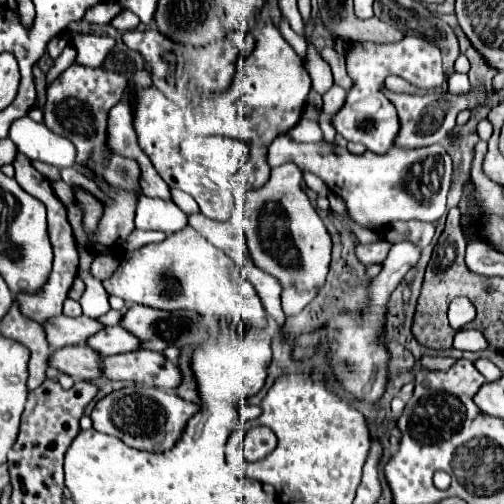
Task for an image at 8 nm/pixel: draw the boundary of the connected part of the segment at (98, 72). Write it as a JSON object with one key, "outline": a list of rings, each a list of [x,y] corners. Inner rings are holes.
{"outline":[[[72,64],[46,88],[44,124],[54,134],[68,138],[76,146],[77,160],[80,164],[88,164],[114,186],[122,186],[126,190],[136,190],[138,176],[140,176],[138,164],[130,158],[106,154],[108,110],[124,96],[126,86],[128,86],[128,80],[122,72],[104,70],[104,68],[84,68],[84,66]],[[62,102],[64,102],[64,122],[62,122],[62,112],[60,112]]]}

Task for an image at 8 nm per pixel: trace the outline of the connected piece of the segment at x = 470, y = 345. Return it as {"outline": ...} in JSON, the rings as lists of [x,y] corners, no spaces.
{"outline":[[[458,330],[454,336],[454,348],[478,352],[487,349],[488,342],[478,330]]]}

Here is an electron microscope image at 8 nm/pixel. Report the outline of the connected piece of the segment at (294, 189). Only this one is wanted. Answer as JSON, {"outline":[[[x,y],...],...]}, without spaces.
{"outline":[[[282,164],[272,168],[270,180],[260,190],[250,190],[242,204],[244,234],[254,264],[274,276],[280,286],[296,286],[300,290],[314,290],[324,286],[330,272],[332,240],[324,222],[312,208],[302,190],[302,172],[296,164]]]}

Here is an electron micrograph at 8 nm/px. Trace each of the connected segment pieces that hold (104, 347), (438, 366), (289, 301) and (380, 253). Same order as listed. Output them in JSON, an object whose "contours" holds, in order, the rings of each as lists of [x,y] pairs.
{"contours":[[[[120,324],[112,328],[102,328],[96,332],[90,340],[88,346],[94,348],[100,356],[112,356],[112,354],[122,354],[122,352],[132,352],[138,350],[138,338],[130,336]]],[[[422,356],[421,366],[422,368],[428,368],[428,370],[446,370],[450,368],[450,362],[454,364],[454,358],[440,358],[440,356]]],[[[284,288],[282,290],[282,310],[286,316],[298,314],[310,300],[312,300],[310,292],[298,292],[296,288]]],[[[380,242],[380,244],[354,244],[354,254],[360,260],[362,266],[372,266],[372,264],[382,264],[382,260],[386,260],[386,254],[390,250],[390,242]]]]}

